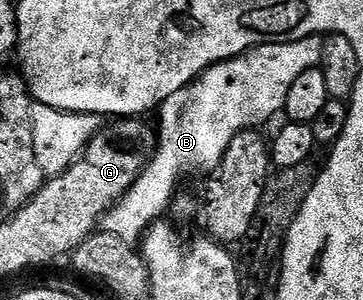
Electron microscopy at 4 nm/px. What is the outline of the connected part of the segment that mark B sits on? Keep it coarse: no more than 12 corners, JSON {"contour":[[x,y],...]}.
{"contour":[[322,36],[209,66],[150,161],[103,216],[138,242],[187,172],[211,173],[238,133],[280,116],[319,68]]}

